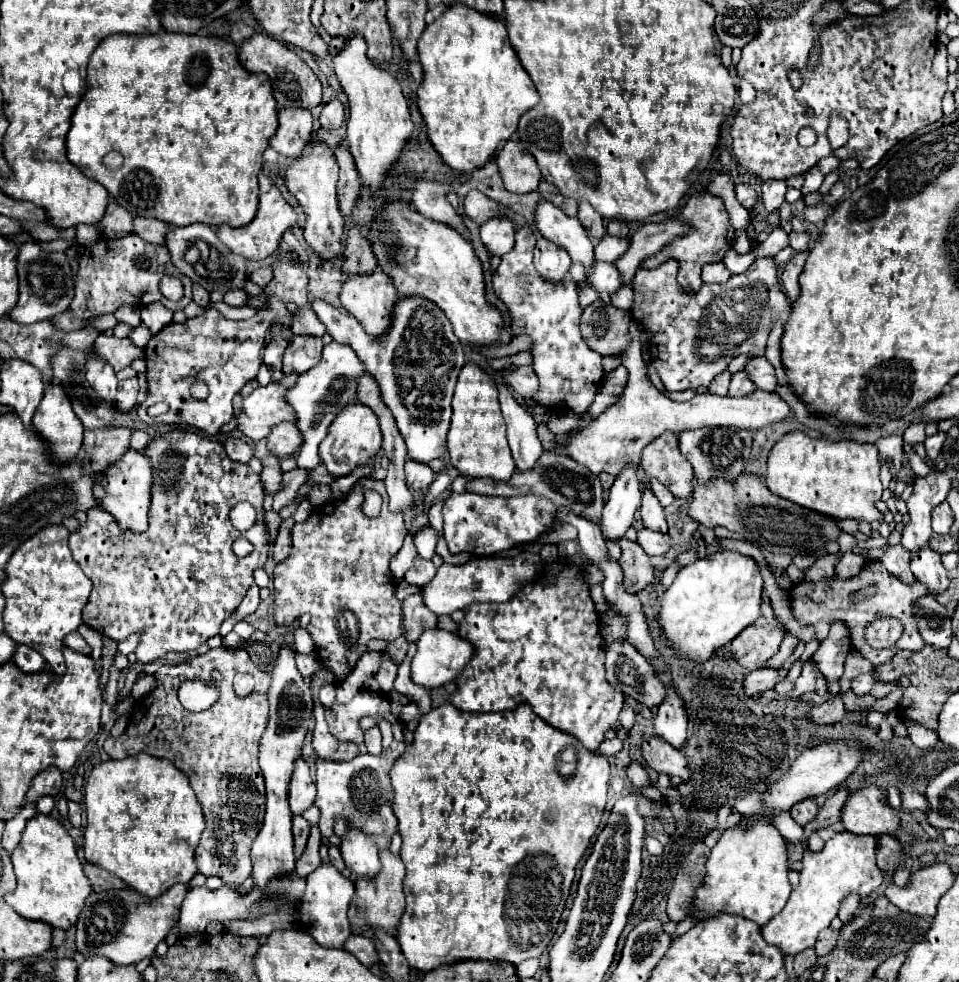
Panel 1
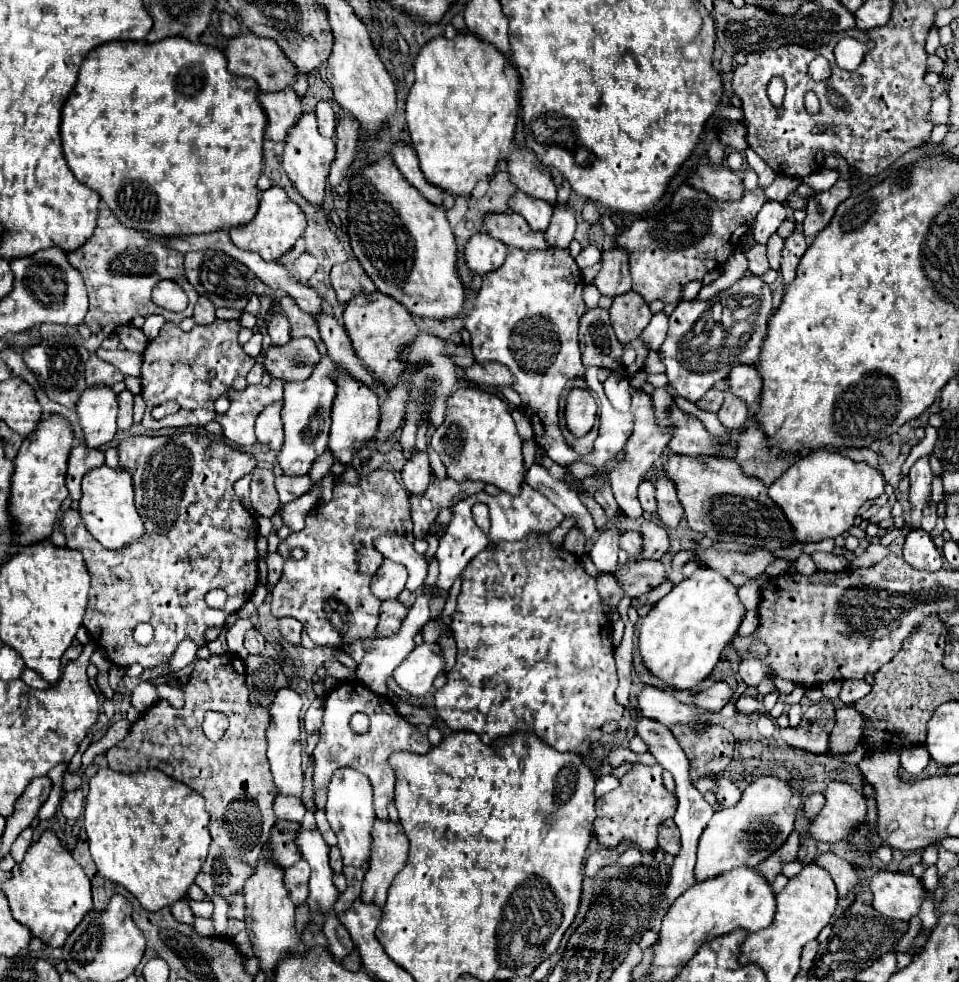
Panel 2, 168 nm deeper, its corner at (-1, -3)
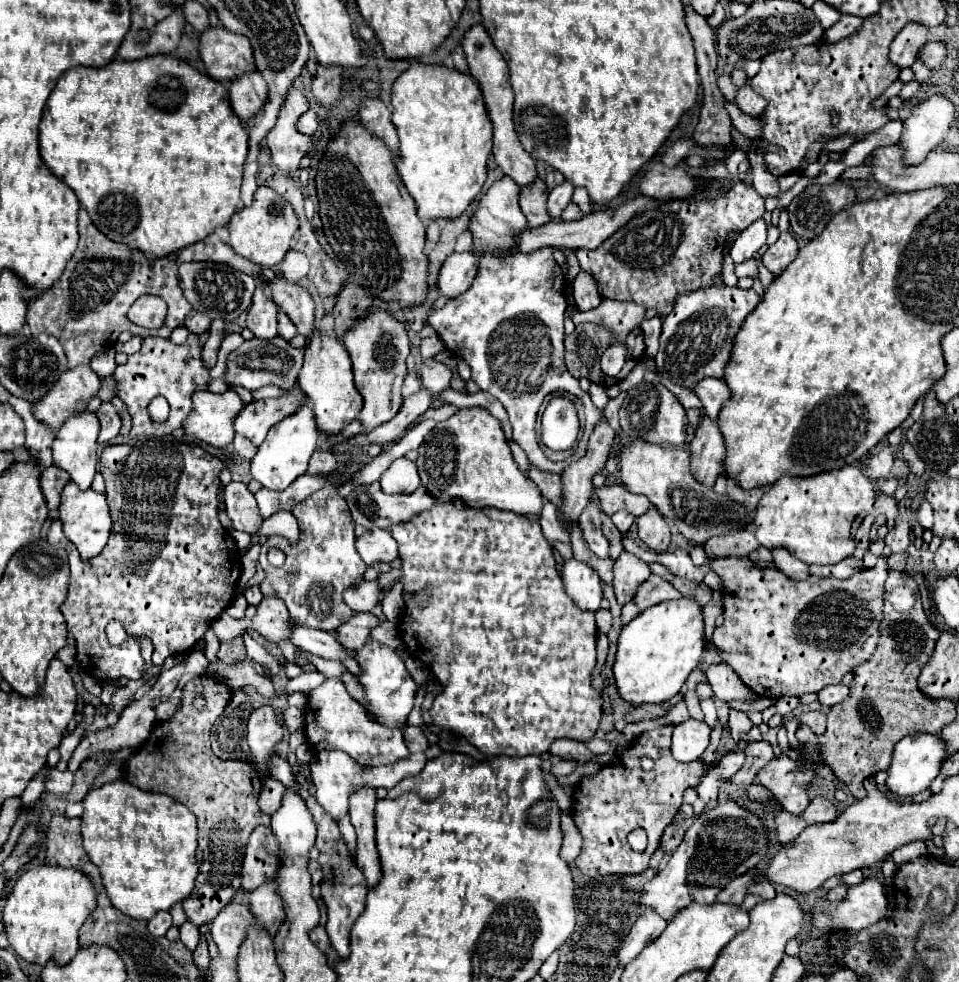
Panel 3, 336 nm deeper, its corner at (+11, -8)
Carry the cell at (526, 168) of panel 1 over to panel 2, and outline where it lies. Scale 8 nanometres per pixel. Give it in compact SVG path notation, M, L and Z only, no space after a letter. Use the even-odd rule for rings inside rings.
M515 146L507 170L511 174L511 182L525 194L549 204L557 202L557 186L551 178L551 172L549 168L543 168L543 164L539 164L535 152Z

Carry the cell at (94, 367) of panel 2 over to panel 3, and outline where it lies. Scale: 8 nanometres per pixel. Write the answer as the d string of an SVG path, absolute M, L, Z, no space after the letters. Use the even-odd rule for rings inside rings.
M89 365L69 369L67 373L63 373L63 377L59 377L55 389L51 389L51 393L43 397L43 401L33 403L35 417L57 431L69 415L79 413L87 407L89 399L97 395L99 387L99 375L91 371Z

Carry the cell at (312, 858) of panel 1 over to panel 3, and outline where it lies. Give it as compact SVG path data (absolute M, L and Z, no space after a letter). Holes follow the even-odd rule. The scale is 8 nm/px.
M273 879L249 893L249 907L251 913L257 917L257 921L263 927L267 927L269 933L275 937L275 933L283 925L285 907L283 907L283 897L279 897L279 889Z

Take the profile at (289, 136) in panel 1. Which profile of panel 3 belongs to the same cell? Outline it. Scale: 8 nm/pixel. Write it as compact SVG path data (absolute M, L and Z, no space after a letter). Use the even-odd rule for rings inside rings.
M259 71L251 73L251 77L239 77L239 81L229 85L231 107L241 121L251 121L259 111L263 111L267 97L267 83Z

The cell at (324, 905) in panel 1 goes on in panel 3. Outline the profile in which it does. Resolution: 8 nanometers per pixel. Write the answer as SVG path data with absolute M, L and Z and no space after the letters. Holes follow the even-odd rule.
M291 789L285 793L281 809L273 813L271 829L285 855L309 859L309 851L315 847L315 823L305 801Z

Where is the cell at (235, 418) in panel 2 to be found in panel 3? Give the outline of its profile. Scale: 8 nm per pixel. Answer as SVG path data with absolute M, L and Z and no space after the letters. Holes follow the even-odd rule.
M233 389L225 393L195 393L195 409L183 425L185 435L213 447L227 447L235 437L233 421L245 407L247 405Z

